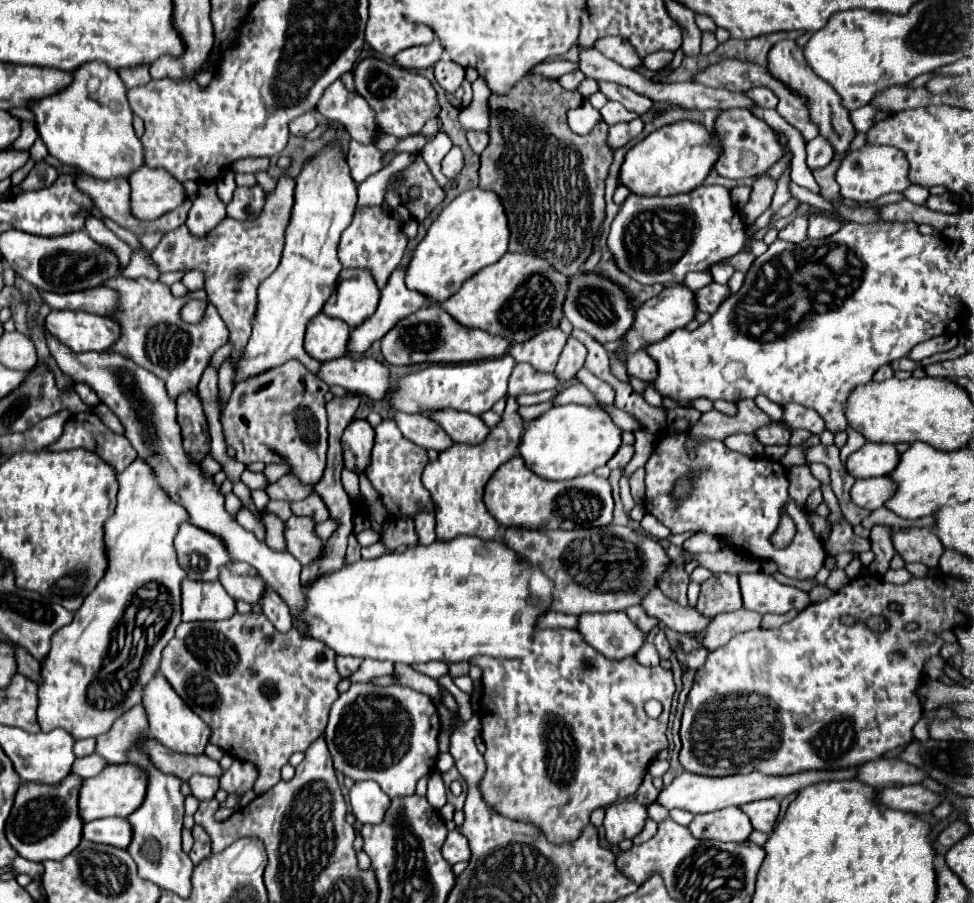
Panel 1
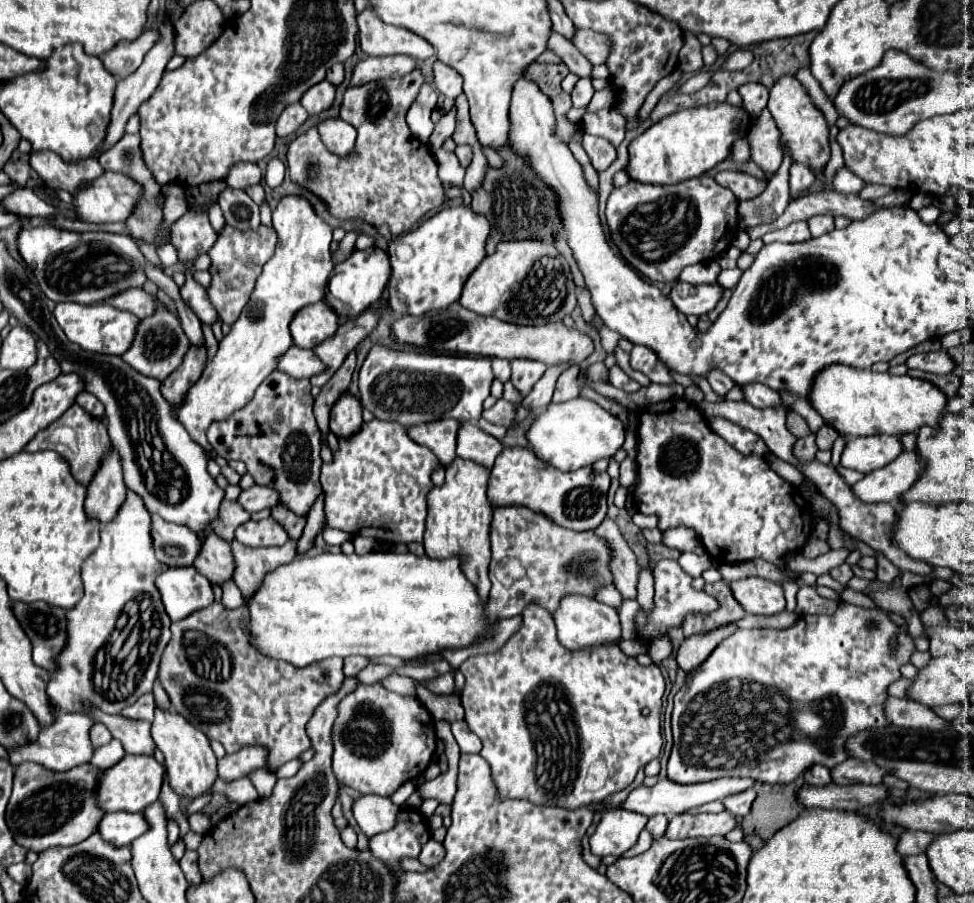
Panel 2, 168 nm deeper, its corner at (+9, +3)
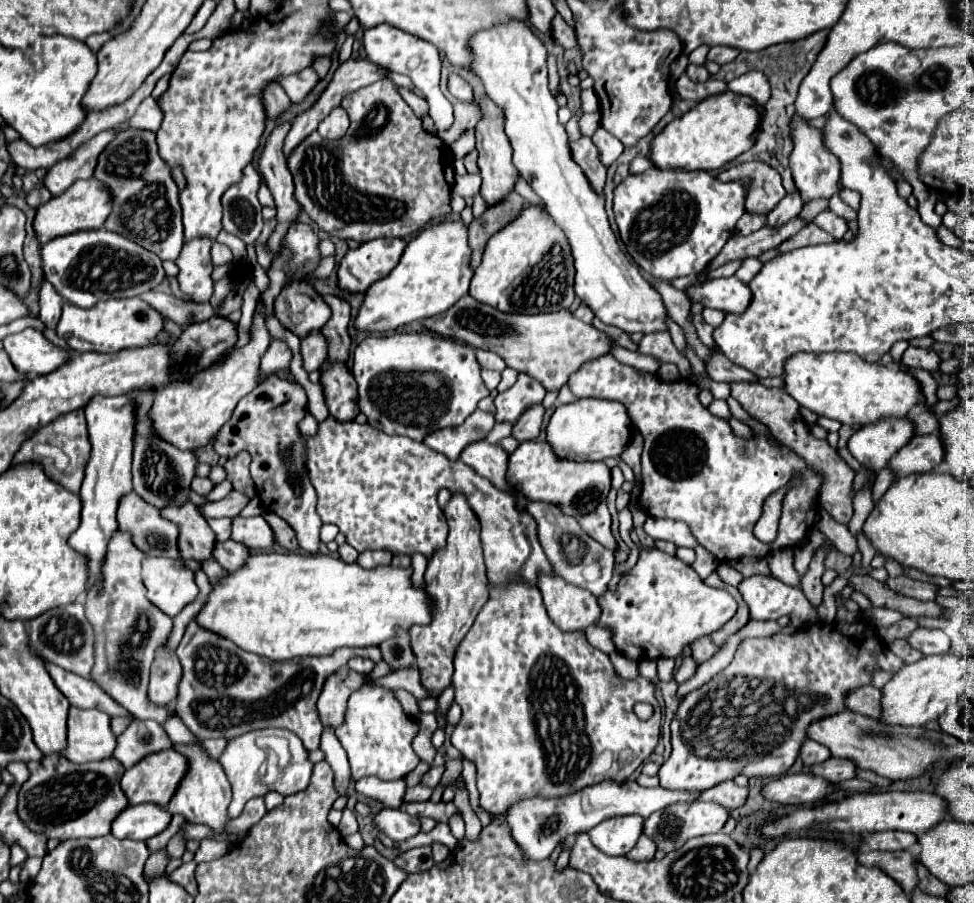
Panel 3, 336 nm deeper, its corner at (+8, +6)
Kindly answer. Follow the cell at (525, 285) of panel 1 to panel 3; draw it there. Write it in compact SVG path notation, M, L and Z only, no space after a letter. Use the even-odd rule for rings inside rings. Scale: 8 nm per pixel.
M525 206L503 230L489 238L469 294L501 312L545 314L573 304L573 258L561 228L539 208Z

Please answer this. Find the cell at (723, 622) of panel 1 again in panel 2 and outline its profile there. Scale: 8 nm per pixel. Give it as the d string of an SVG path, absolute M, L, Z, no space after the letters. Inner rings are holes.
M726 625L726 627L714 629L714 631L704 633L704 635L694 635L694 637L684 639L684 643L680 645L678 655L676 655L678 667L684 673L698 669L708 659L708 653L712 653L716 649L716 645L734 631L736 631L736 625Z

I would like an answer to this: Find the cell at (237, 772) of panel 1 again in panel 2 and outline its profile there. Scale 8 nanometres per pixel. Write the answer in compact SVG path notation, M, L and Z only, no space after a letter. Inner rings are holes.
M252 773L250 779L252 779L260 797L272 795L272 789L274 789L274 783L276 783L276 777L272 773Z

